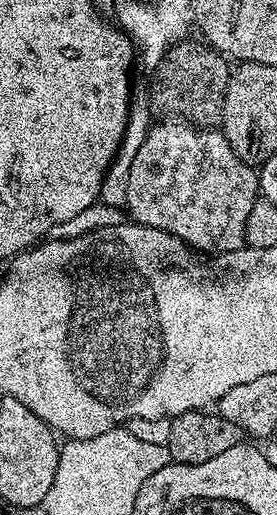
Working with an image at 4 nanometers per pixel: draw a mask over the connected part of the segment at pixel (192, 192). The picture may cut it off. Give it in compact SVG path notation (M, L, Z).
M159 121L148 130L145 145L129 165L126 214L142 227L176 235L192 251L224 255L245 246L245 221L260 194L256 168L241 161L219 129L200 129L187 121Z

